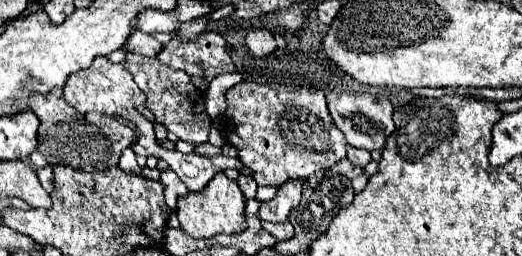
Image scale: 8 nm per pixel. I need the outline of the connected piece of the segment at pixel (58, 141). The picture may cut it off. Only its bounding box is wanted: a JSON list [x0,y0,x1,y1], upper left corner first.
[29,95,137,171]

